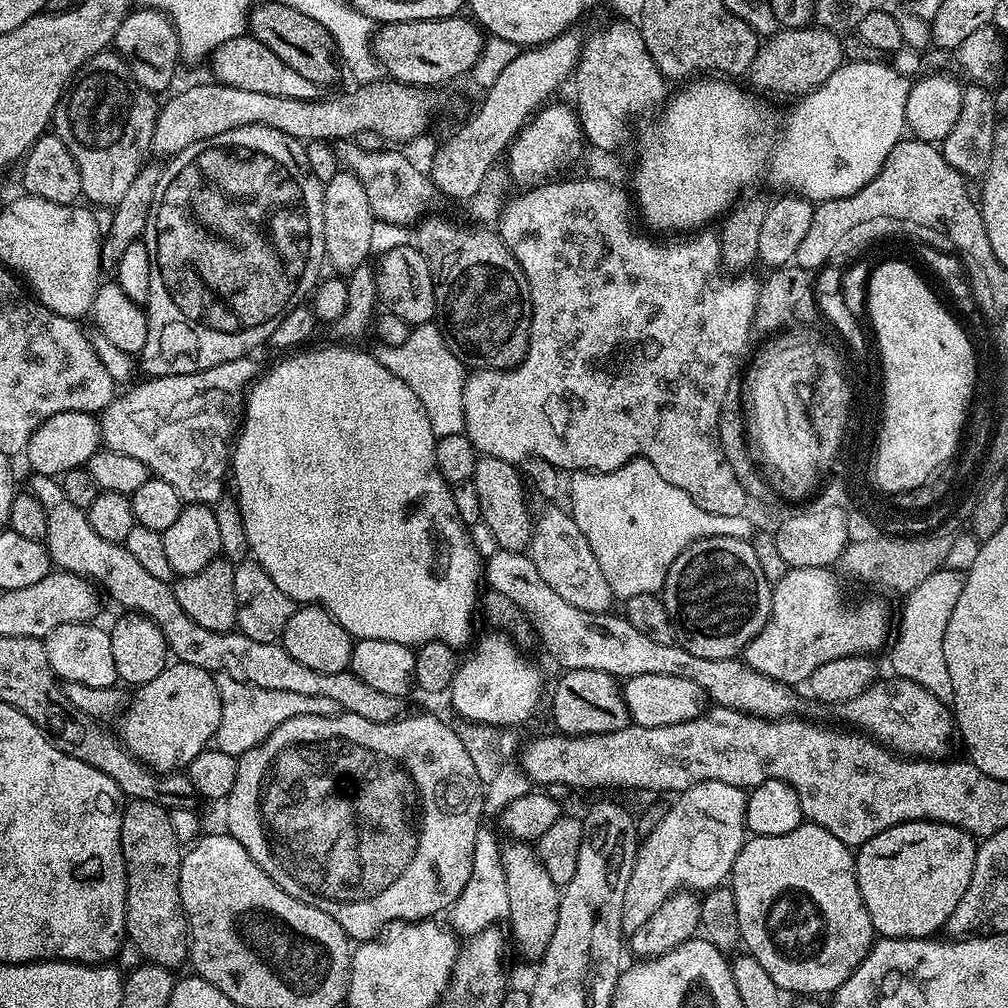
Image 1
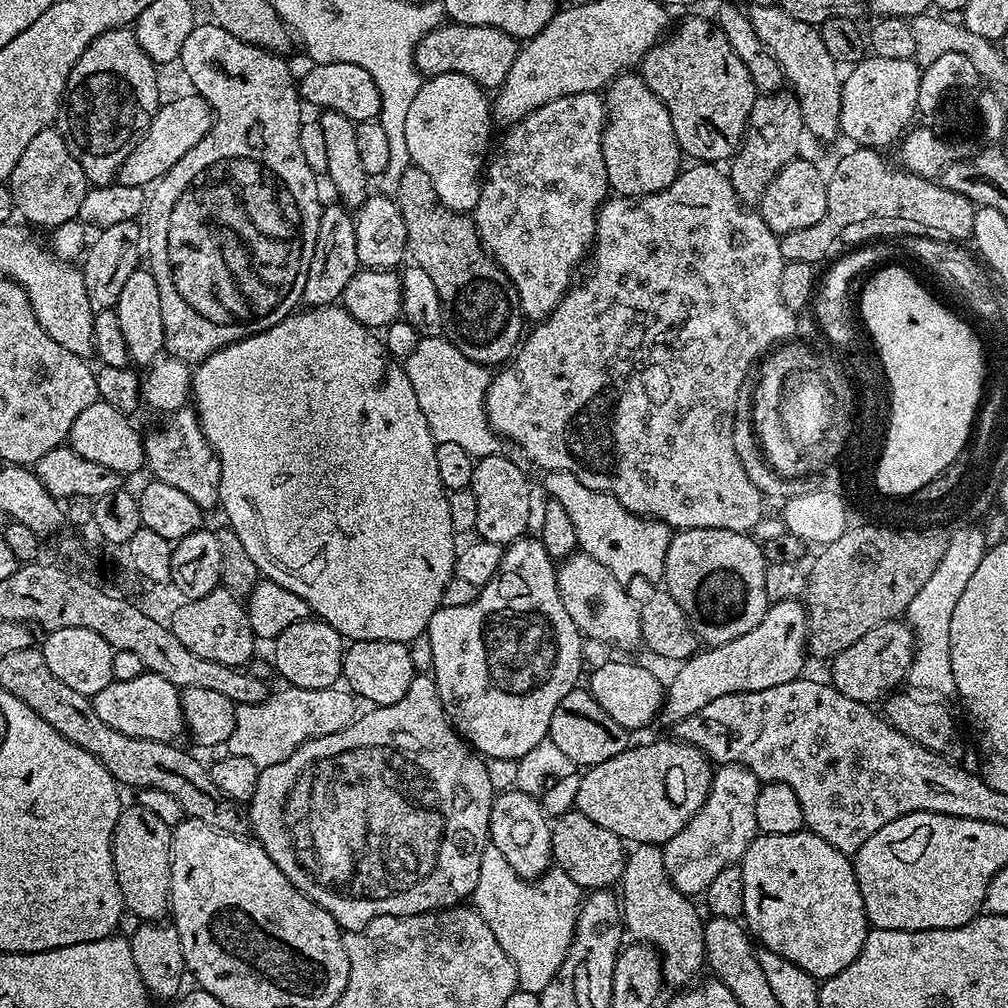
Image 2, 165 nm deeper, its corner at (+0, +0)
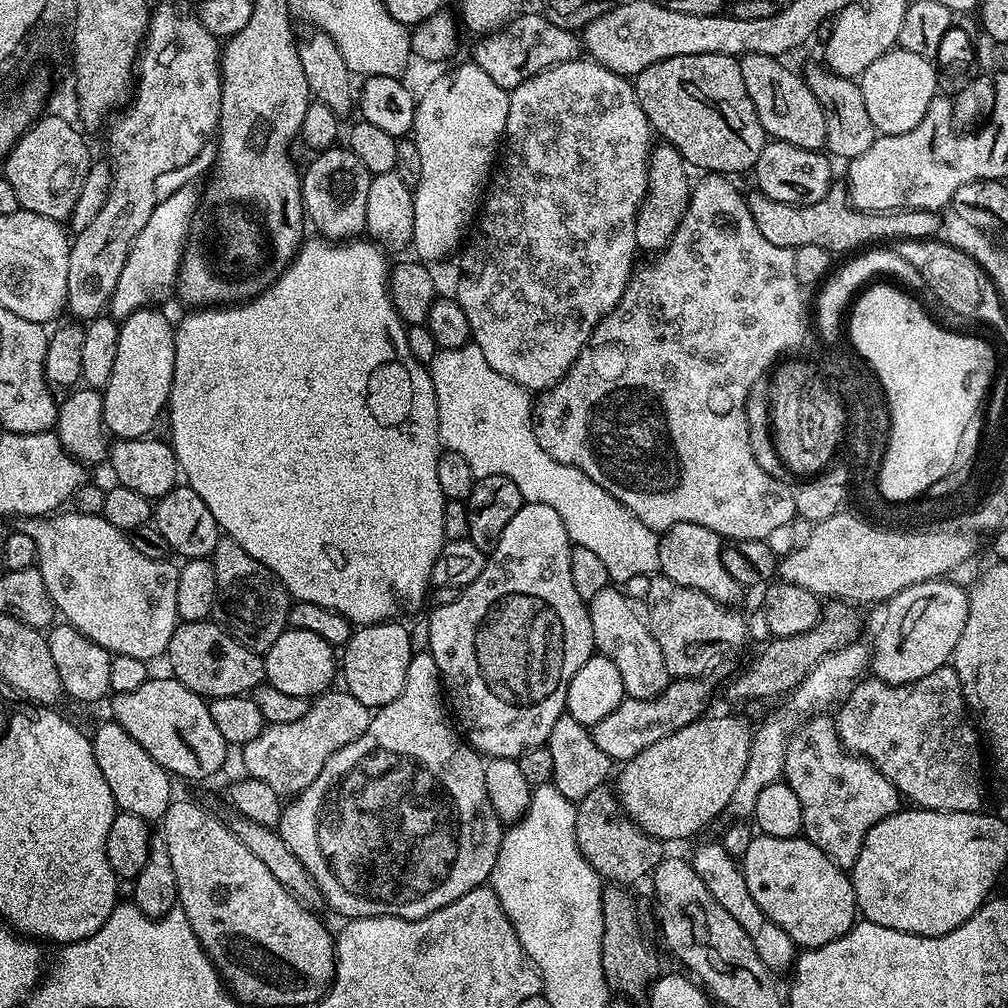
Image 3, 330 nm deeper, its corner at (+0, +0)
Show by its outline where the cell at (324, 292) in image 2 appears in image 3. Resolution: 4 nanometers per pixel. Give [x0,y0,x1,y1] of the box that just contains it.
[300,146,373,242]

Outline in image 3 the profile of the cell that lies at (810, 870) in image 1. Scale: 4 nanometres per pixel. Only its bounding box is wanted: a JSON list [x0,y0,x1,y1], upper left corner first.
[742,835,858,949]

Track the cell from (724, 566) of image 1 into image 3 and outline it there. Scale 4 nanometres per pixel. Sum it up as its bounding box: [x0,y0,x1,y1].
[658,522,742,605]

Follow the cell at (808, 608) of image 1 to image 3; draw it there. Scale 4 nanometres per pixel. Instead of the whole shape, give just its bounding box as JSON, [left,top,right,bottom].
[590,678,708,762]

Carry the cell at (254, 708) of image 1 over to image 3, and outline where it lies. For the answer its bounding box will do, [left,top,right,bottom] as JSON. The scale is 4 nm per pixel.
[243,690,372,798]

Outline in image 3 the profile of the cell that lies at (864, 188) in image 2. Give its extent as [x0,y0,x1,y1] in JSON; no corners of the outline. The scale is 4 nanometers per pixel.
[747,183,941,254]

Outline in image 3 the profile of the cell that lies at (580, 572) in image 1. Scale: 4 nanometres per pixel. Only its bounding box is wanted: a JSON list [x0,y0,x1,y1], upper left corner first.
[587,587,670,700]

